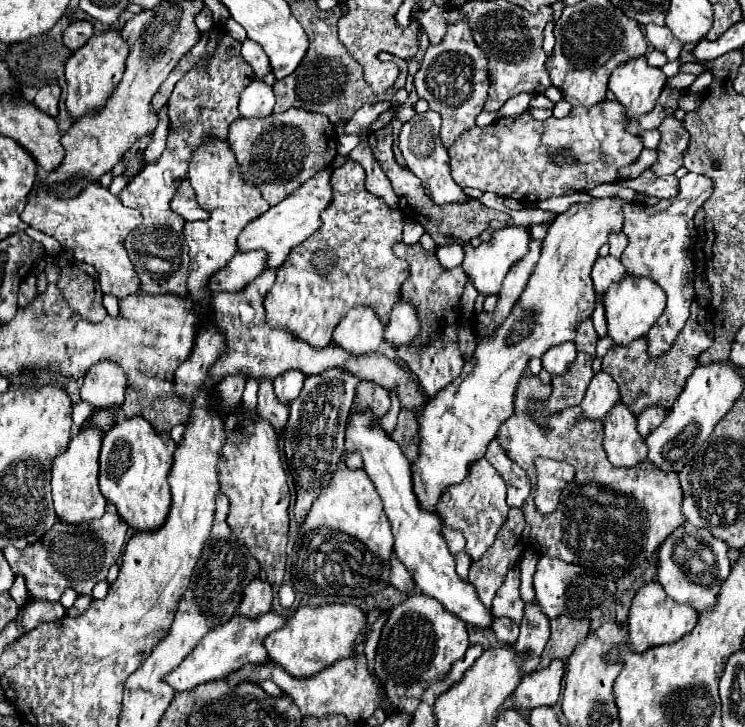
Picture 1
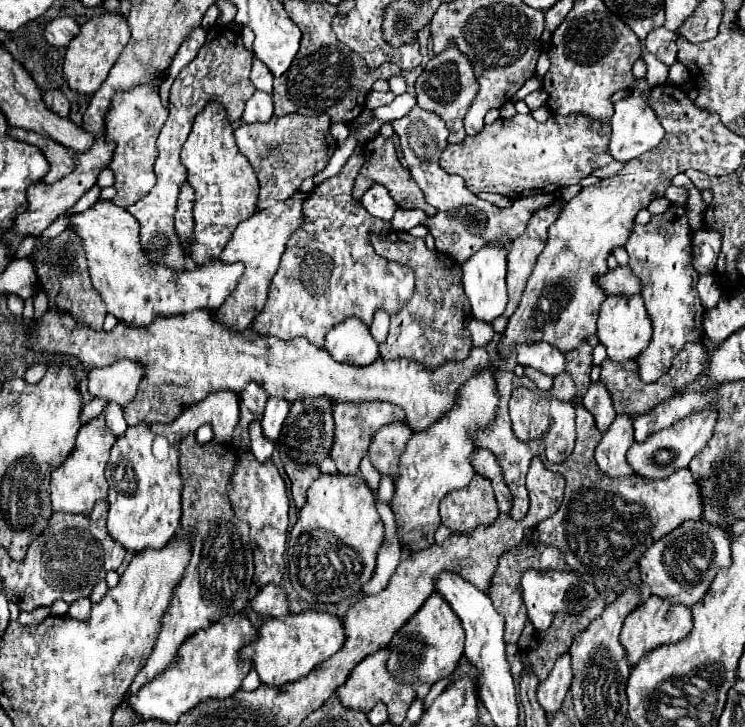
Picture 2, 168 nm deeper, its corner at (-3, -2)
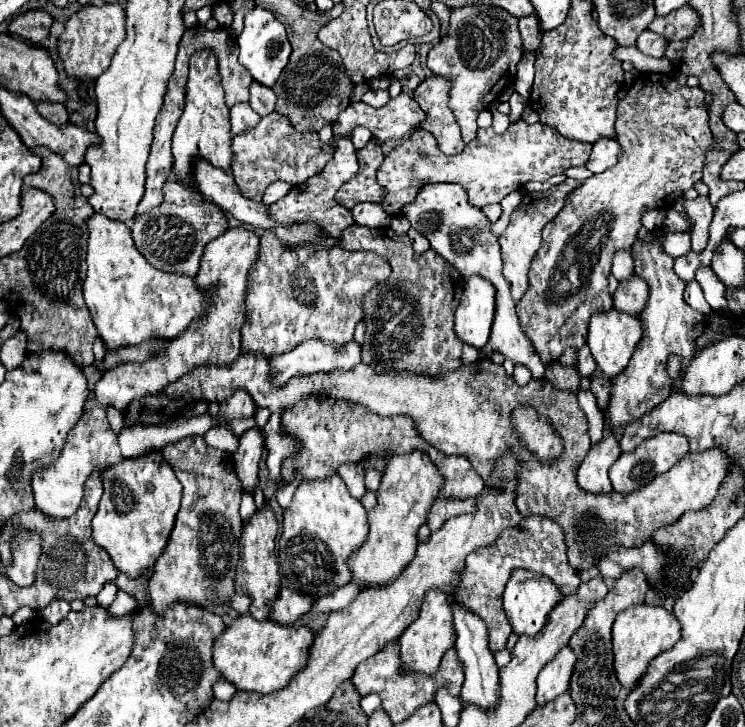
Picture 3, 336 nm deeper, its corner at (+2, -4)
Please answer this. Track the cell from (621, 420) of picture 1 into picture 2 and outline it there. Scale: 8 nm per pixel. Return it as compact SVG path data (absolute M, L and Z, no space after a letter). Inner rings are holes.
M626 414L616 416L616 420L610 424L610 428L604 432L600 444L596 446L596 462L598 468L608 474L610 478L618 476L632 476L634 470L630 470L630 464L626 462L626 452L634 444L634 428L632 418Z

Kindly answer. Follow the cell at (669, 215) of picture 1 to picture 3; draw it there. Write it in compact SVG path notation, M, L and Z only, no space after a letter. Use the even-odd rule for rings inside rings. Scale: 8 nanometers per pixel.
M635 242L631 252L635 258L635 274L649 284L649 302L647 308L639 314L639 320L643 324L643 338L637 344L637 350L633 352L627 368L611 380L609 406L603 410L609 430L617 430L631 424L633 420L639 420L643 414L651 412L669 398L673 390L673 380L667 374L667 358L669 354L675 354L679 358L693 358L697 352L695 340L701 336L705 320L703 314L693 310L683 300L685 282L675 276L673 258L663 252L663 246L659 242Z

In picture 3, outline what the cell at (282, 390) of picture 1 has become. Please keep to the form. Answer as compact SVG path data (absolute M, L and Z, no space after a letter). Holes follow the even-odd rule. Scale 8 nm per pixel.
M257 428L247 430L239 440L239 450L233 454L235 472L241 480L243 492L255 492L257 488L257 464L263 454L263 432Z

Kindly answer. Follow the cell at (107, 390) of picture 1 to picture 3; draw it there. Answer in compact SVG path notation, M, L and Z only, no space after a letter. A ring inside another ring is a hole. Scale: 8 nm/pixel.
M243 228L227 230L219 238L211 240L205 246L199 272L195 274L193 280L201 292L215 290L217 298L213 306L205 310L203 316L193 320L179 338L165 344L165 352L159 352L157 356L151 356L145 362L127 362L107 370L95 386L97 402L101 402L103 406L113 406L123 412L133 400L141 400L147 394L163 392L167 384L189 374L193 368L205 364L223 366L237 360L241 354L241 326L245 322L247 274L257 262L257 252L259 252L259 238Z

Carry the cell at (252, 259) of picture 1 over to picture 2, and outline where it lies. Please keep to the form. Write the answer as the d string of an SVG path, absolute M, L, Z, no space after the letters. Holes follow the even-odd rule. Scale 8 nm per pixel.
M98 200L88 210L70 214L68 224L82 238L92 284L100 292L108 312L132 326L146 326L156 316L176 316L196 308L218 310L232 294L234 286L238 286L238 278L244 274L242 262L228 264L220 260L206 266L194 266L192 270L180 274L178 280L170 268L150 266L138 242L138 220L110 200Z

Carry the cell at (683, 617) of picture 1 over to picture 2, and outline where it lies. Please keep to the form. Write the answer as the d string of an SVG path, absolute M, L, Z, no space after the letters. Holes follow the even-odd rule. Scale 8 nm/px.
M650 596L648 600L644 600L626 620L624 620L624 628L622 628L622 644L628 652L628 660L630 664L636 664L644 654L648 654L650 650L662 646L662 644L676 644L682 638L686 638L692 630L694 622L692 622L692 614L690 608L682 606L682 604L672 604L666 602L662 598L654 598Z

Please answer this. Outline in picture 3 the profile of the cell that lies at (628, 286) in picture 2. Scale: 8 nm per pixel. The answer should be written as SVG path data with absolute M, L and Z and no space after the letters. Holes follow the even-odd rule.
M631 276L629 280L619 282L619 288L613 296L613 304L621 312L637 316L647 306L647 298L649 298L649 288L645 280L641 280L639 276Z

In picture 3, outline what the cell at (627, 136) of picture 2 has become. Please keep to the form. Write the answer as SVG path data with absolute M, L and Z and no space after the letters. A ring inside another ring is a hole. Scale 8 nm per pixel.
M603 138L599 142L593 144L593 152L587 160L587 168L593 172L593 174L599 174L599 172L605 172L607 168L611 168L615 162L617 162L617 156L619 156L619 142L617 140L609 140L609 138Z

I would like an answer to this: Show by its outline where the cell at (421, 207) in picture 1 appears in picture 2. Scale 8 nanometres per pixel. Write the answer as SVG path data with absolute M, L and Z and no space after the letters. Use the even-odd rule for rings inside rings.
M376 136L376 138L372 138L370 142L366 142L362 150L364 150L364 166L362 166L360 174L358 174L356 184L354 184L354 190L352 190L354 198L360 200L362 194L368 190L368 186L372 186L374 182L380 182L380 184L384 184L384 186L390 190L392 198L396 200L396 204L398 204L400 208L406 208L406 210L420 208L420 210L424 210L426 214L436 214L436 210L434 210L430 204L424 202L424 194L422 194L422 190L418 188L418 184L414 182L414 178L410 178L410 172L408 172L406 168L402 168L402 164L398 162L398 156L396 156L392 138Z

